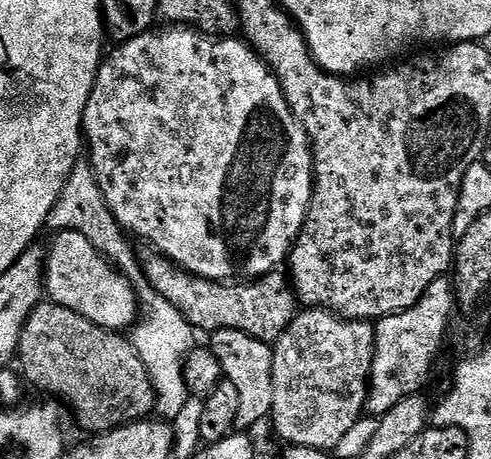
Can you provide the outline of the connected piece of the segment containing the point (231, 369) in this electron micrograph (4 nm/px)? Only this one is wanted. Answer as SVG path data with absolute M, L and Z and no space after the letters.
M221 329L210 332L209 346L211 352L221 361L223 378L237 389L241 397L241 410L237 412L236 428L251 429L262 419L266 420L273 409L273 357L272 344L257 341L257 337L249 337L249 333L241 333L241 329Z

